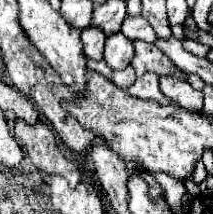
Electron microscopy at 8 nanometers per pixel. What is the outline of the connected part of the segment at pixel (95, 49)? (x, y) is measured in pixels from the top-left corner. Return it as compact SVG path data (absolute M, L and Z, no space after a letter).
M87 26L81 32L81 42L83 42L83 52L93 58L93 60L101 60L103 58L103 46L105 46L105 34L95 28L95 26Z

